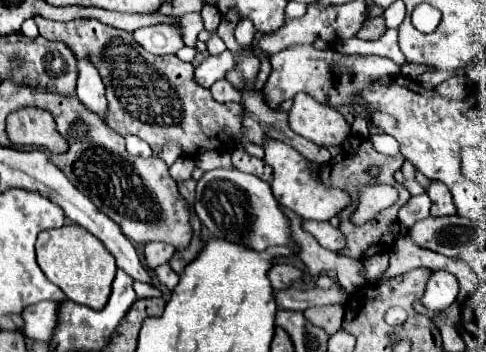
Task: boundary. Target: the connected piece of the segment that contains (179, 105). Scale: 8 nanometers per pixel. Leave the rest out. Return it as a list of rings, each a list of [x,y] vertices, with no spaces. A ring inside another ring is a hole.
[[[36,16],[36,24],[40,30],[40,36],[46,40],[60,40],[64,42],[78,58],[88,56],[100,70],[102,82],[106,86],[106,100],[108,100],[108,112],[106,112],[106,124],[116,130],[118,134],[134,134],[142,138],[154,154],[158,154],[168,140],[176,140],[186,156],[194,158],[200,156],[206,150],[230,150],[238,136],[242,136],[242,106],[236,102],[220,104],[210,96],[210,90],[196,86],[192,74],[194,66],[190,62],[182,62],[176,56],[154,56],[132,38],[132,34],[124,30],[116,30],[112,26],[106,26],[98,20],[72,20],[72,22],[50,22],[40,16]]]

